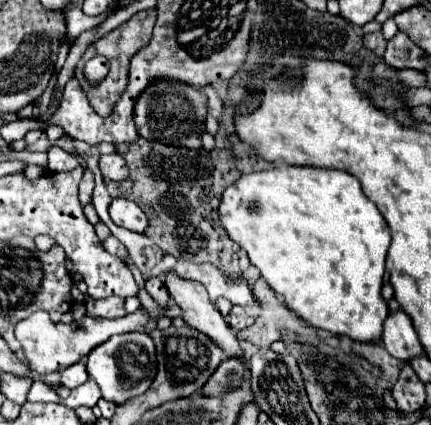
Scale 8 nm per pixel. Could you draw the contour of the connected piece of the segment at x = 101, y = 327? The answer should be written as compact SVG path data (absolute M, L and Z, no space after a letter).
M136 310L134 314L126 314L120 320L92 320L92 318L82 318L80 322L72 324L62 324L62 322L52 322L48 312L34 312L32 316L20 320L16 324L16 338L24 348L24 354L28 358L30 370L38 374L50 374L50 372L60 372L80 360L84 360L92 348L102 344L104 340L116 336L116 334L126 334L132 330L144 328L148 322L148 312L146 310Z

